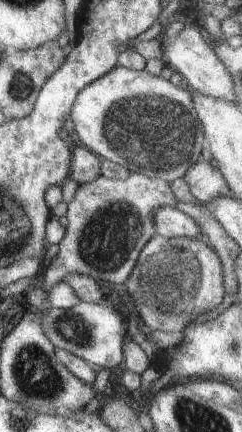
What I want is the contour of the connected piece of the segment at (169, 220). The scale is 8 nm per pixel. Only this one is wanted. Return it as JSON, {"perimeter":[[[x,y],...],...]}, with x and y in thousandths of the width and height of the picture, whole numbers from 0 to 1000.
{"perimeter":[[[690,475],[653,481],[632,498],[640,537],[686,553],[781,549],[847,553],[818,514],[723,477]]]}

